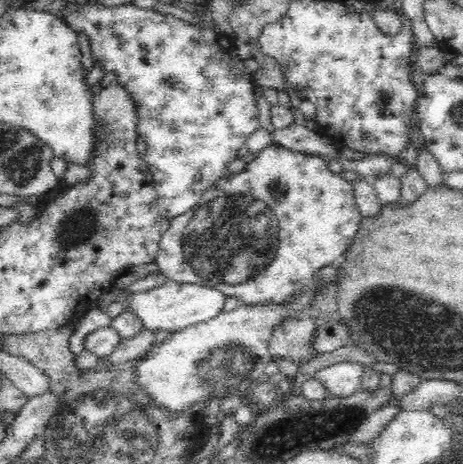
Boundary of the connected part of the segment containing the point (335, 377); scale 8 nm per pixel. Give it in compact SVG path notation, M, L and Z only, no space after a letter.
M345 361L326 366L321 367L313 377L331 391L332 397L347 397L361 388L366 369L364 364Z

